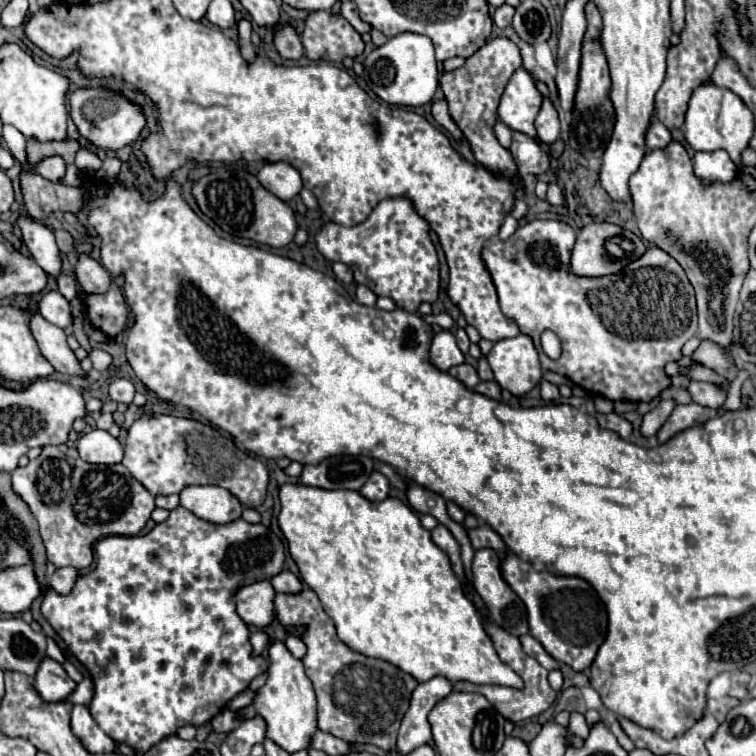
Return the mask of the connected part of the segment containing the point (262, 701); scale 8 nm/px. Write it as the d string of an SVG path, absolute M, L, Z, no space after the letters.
M274 640L268 648L268 680L256 692L250 706L238 710L238 718L250 720L254 716L262 716L266 722L266 736L274 740L286 752L304 750L310 744L310 738L316 730L316 696L312 682L304 674L304 666L298 658L290 654L284 642Z

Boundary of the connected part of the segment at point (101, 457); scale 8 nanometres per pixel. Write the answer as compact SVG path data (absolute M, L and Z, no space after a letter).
M90 430L80 434L76 450L84 462L92 464L118 464L124 456L122 444L106 430Z

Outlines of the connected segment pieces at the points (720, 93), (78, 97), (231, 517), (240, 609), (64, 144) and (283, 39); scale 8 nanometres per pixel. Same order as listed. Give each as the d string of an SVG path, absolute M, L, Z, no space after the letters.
M702 84L692 92L684 116L684 138L690 148L710 152L722 148L730 154L736 166L742 168L742 164L738 162L738 154L748 146L752 134L754 134L754 118L746 108L746 104L732 90L720 88L716 84Z
M78 88L70 96L70 106L78 132L98 148L118 150L126 144L132 144L146 126L144 108L112 88Z
M188 486L180 492L180 506L212 524L230 524L242 514L242 504L220 486Z
M268 580L242 586L234 594L236 612L246 624L268 626L274 618L274 588Z
M30 138L28 140L28 162L34 164L34 162L40 162L44 156L54 156L58 152L78 152L80 144L78 140L72 140L72 138L64 138L64 140L52 140L52 142L40 142L36 138Z
M284 26L284 28L276 30L274 46L284 60L298 60L304 54L302 42L300 42L298 34L294 32L294 28L290 28L290 26Z

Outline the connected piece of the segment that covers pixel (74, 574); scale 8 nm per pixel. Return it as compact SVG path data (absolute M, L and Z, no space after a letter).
M58 568L52 578L48 580L48 584L58 592L58 594L68 594L74 586L78 578L78 570L76 568Z

